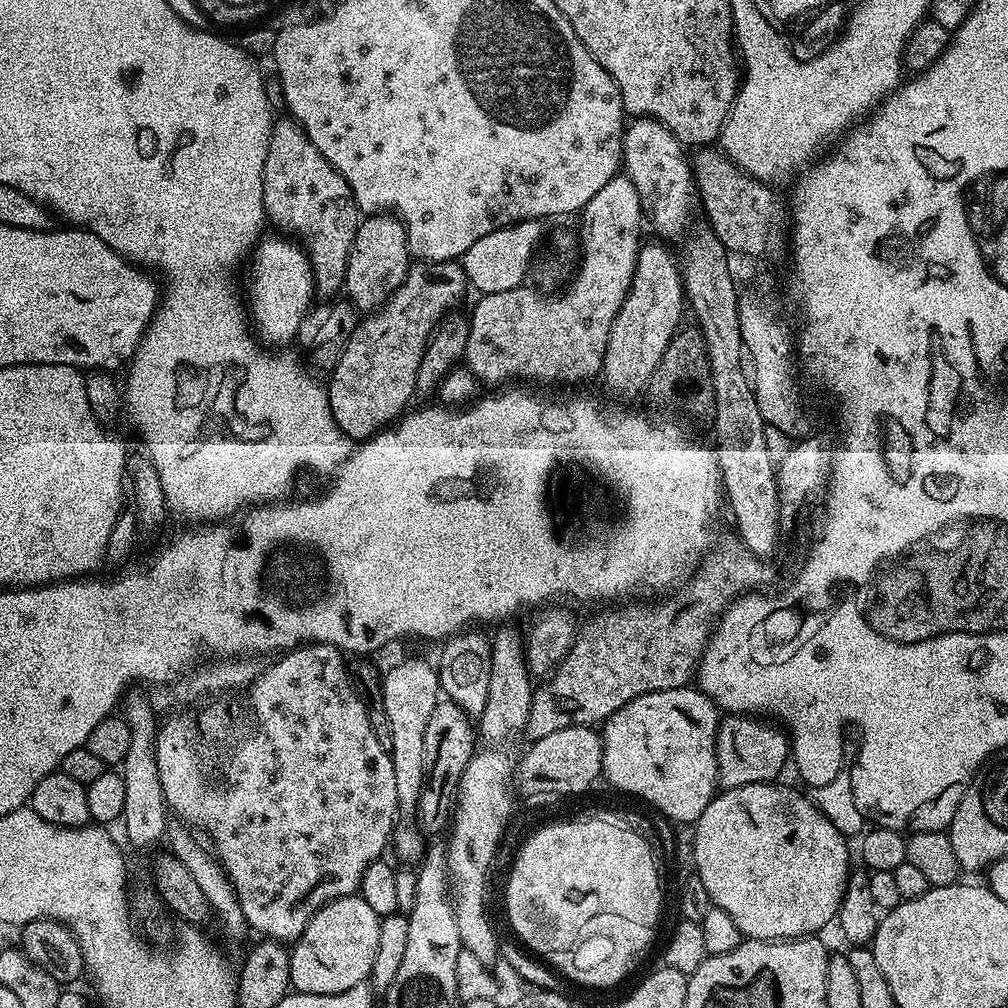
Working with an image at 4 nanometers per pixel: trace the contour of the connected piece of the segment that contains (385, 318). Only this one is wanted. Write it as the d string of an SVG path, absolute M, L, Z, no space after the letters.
M457 261L416 262L409 267L408 273L404 275L404 281L393 290L387 302L357 323L354 334L350 334L350 342L346 342L342 350L342 358L338 358L338 366L334 366L326 380L334 422L338 422L340 429L352 441L363 442L368 437L376 435L385 426L391 425L409 407L408 399L416 392L418 362L422 362L422 354L432 337L432 329L442 317L447 316L459 305L456 303L463 298L464 291L469 291L469 288L468 279L464 277L464 269Z

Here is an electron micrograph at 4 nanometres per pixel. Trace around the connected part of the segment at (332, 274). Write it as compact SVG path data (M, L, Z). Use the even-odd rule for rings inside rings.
M291 118L277 119L272 125L266 162L262 170L264 214L281 228L281 233L297 232L299 243L306 246L312 264L312 278L317 293L335 297L341 291L348 269L348 251L352 248L362 213L342 174L318 154L300 125Z

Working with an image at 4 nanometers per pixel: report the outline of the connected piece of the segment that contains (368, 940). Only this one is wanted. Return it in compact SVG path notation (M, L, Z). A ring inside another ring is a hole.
M358 894L343 896L337 900L323 904L310 922L306 930L294 941L290 948L290 978L292 988L306 994L342 994L342 990L350 990L354 986L365 983L371 977L374 966L374 954L378 954L378 930L381 917L370 910L369 904Z

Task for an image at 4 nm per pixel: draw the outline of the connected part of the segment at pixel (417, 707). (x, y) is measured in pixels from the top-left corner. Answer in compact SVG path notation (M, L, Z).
M400 660L389 672L382 676L382 702L386 706L386 718L390 718L390 749L394 762L394 778L398 789L398 802L401 806L414 806L420 801L420 790L424 785L424 755L426 754L426 726L430 714L434 714L441 699L440 673L437 665L428 660Z

